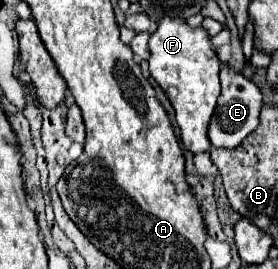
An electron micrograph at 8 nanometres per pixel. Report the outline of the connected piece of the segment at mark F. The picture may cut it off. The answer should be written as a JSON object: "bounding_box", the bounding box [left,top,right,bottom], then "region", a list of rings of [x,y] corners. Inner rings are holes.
{"bounding_box":[149,17,221,153],"region":[[[165,17],[159,19],[157,31],[149,39],[149,49],[151,49],[151,59],[149,59],[151,77],[167,93],[175,109],[183,145],[191,153],[207,151],[211,147],[207,139],[207,127],[213,115],[213,107],[217,105],[219,69],[221,69],[221,63],[217,59],[215,49],[211,47],[207,31],[203,27],[193,29],[181,19]]]}

